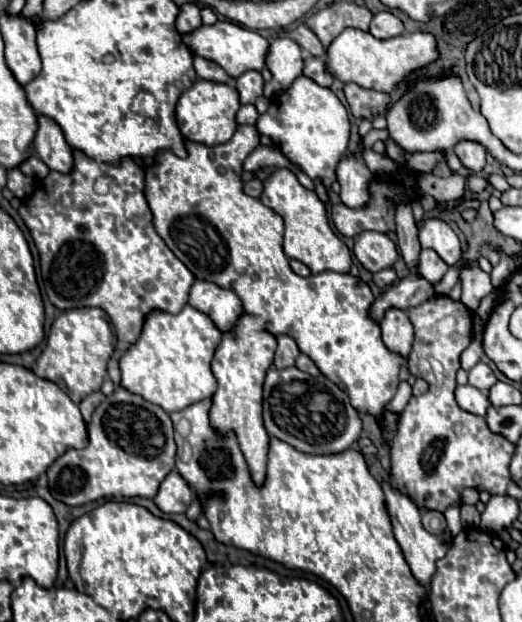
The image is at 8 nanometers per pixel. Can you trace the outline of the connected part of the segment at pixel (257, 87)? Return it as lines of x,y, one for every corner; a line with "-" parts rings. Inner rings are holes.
246,72
244,76
240,76
236,80
236,90
240,94
240,104
254,104
256,98
262,96
262,88
264,88
264,80
260,76
260,72

